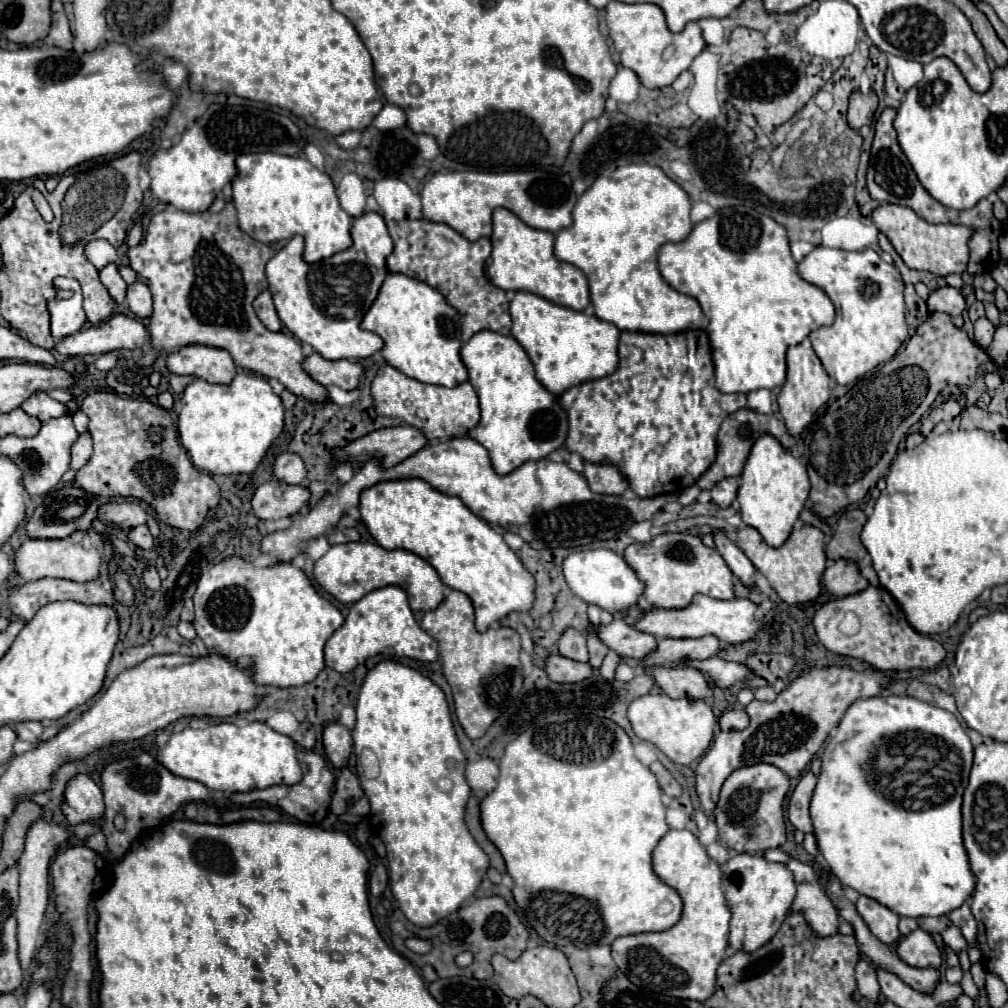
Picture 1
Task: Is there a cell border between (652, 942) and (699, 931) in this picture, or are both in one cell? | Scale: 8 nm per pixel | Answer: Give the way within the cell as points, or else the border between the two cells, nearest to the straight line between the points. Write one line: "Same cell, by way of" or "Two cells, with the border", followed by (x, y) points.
Same cell, by way of (671, 940), (689, 933)

